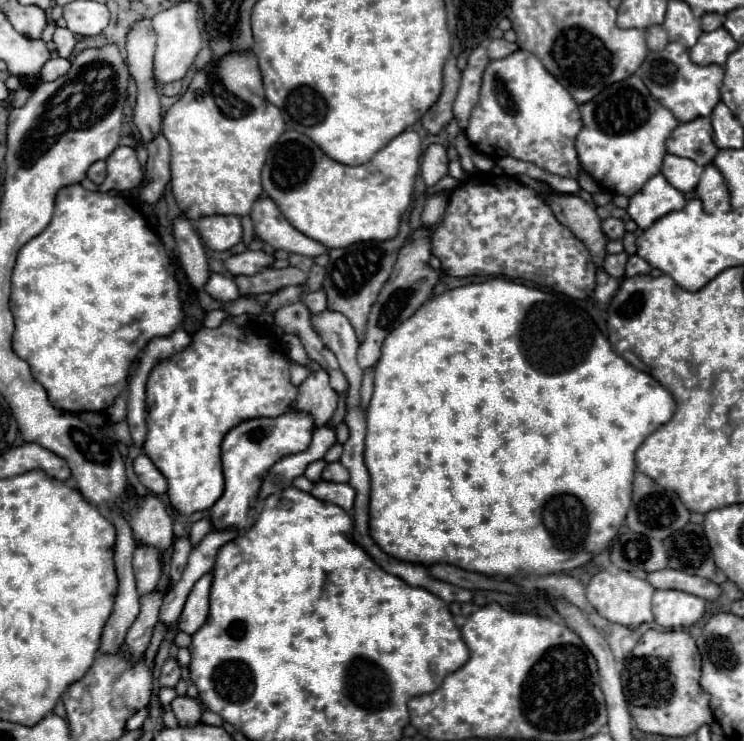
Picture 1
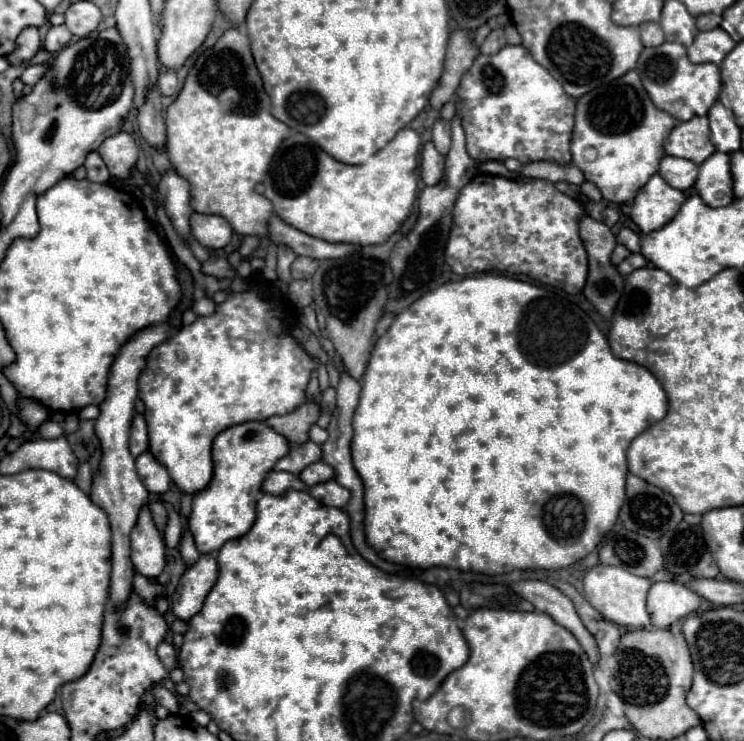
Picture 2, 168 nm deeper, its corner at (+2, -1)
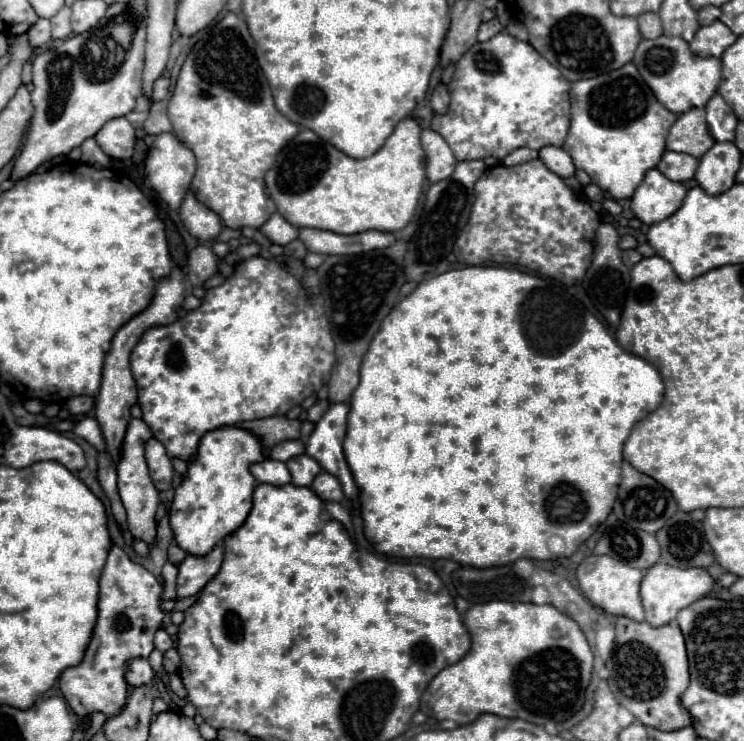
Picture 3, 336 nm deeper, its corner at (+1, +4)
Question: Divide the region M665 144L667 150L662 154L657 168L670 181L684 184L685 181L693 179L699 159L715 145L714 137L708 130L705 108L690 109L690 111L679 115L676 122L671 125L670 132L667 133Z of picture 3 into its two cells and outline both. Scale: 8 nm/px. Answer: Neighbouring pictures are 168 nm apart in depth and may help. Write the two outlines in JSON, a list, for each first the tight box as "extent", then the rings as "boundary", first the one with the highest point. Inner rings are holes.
[{"extent":[666,108,715,159],"boundary":[[[705,108],[690,109],[676,118],[666,136],[666,149],[701,159],[715,145],[706,121]]]},{"extent":[657,150,699,184],"boundary":[[[666,150],[658,162],[657,168],[668,177],[670,181],[676,181],[684,184],[695,177],[698,168],[699,159],[691,157],[687,153],[678,153],[677,151]]]}]

